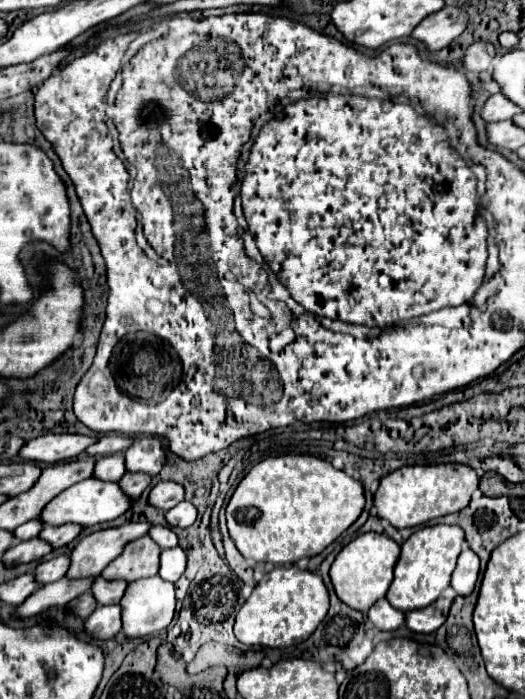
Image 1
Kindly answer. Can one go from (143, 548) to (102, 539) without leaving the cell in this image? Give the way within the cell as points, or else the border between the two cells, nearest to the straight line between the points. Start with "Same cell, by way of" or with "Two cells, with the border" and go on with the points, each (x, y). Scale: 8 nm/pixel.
Two cells, with the border (102, 575), (103, 570), (125, 551), (125, 546), (130, 541), (149, 535)

